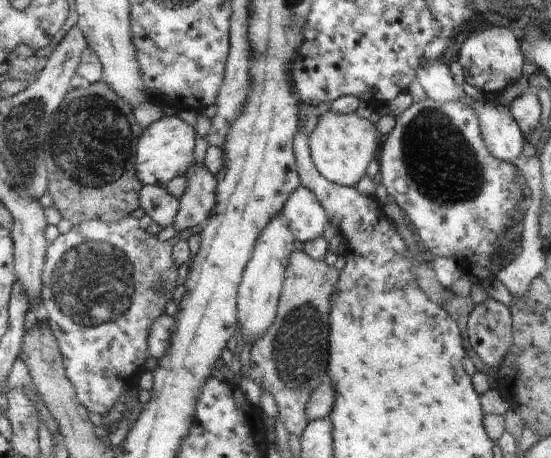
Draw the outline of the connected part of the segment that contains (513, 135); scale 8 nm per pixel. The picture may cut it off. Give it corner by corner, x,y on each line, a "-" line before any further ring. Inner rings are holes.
477,89
479,98
471,99
471,111
477,117
482,141
491,157
513,164
522,153
523,135
519,131
509,105
499,101
499,95

